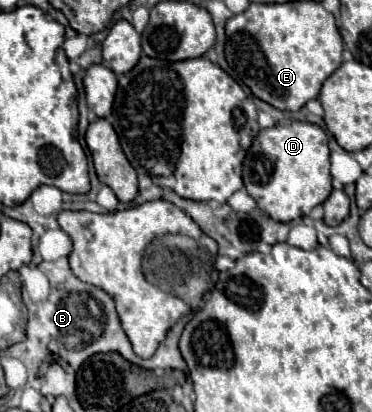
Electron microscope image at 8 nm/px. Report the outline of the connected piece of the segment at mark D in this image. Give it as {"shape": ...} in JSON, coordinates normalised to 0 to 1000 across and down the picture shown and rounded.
{"shape":[[[780,296],[710,311],[683,335],[651,398],[661,466],[742,539],[780,539],[828,524],[892,466],[887,364],[871,316],[833,296]]]}

